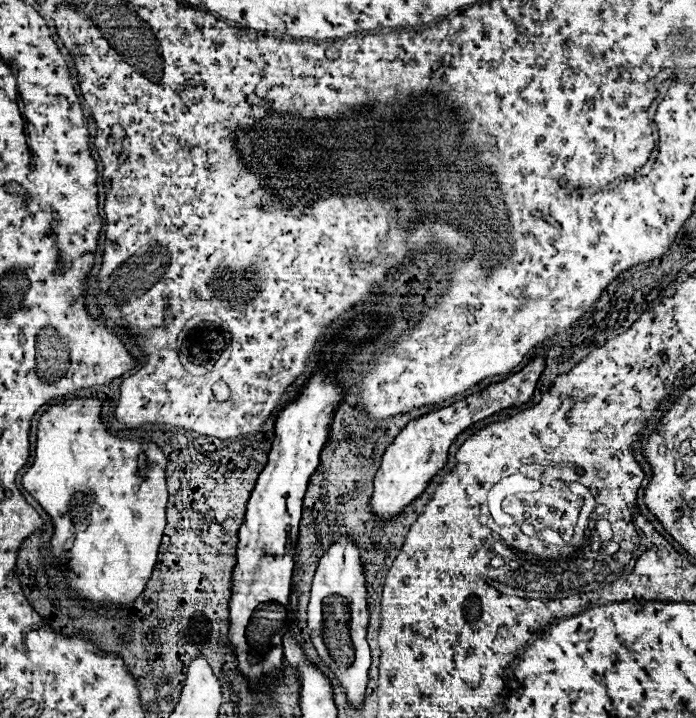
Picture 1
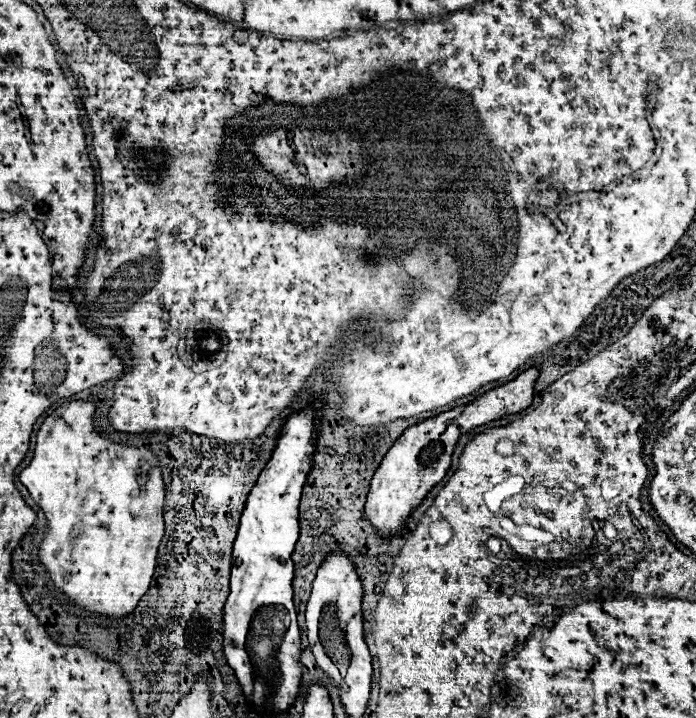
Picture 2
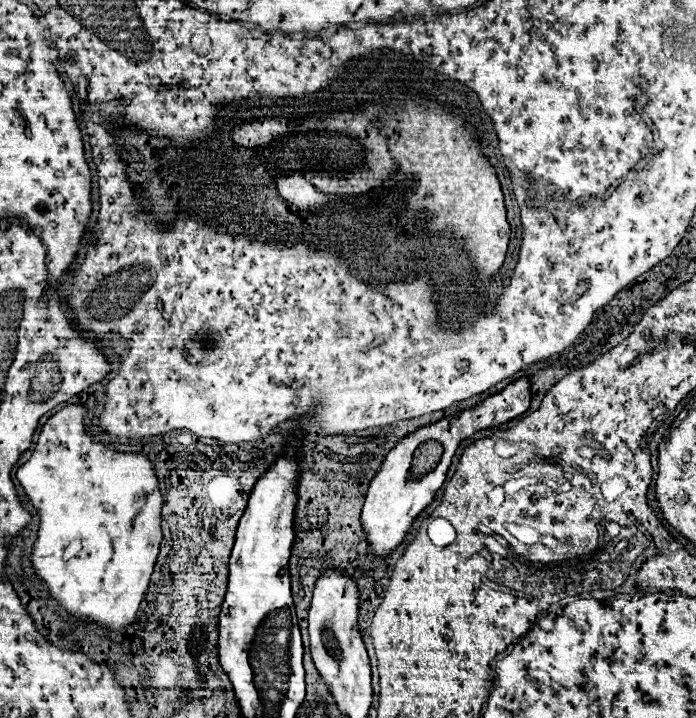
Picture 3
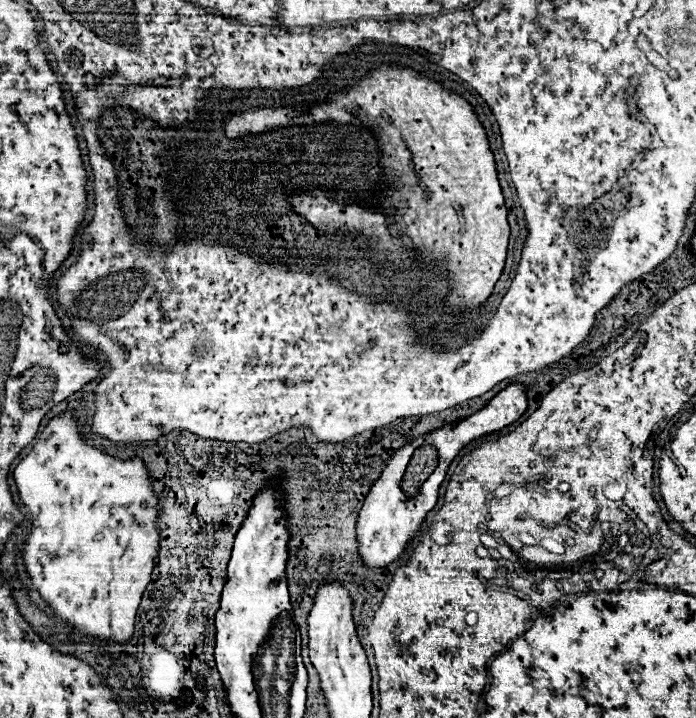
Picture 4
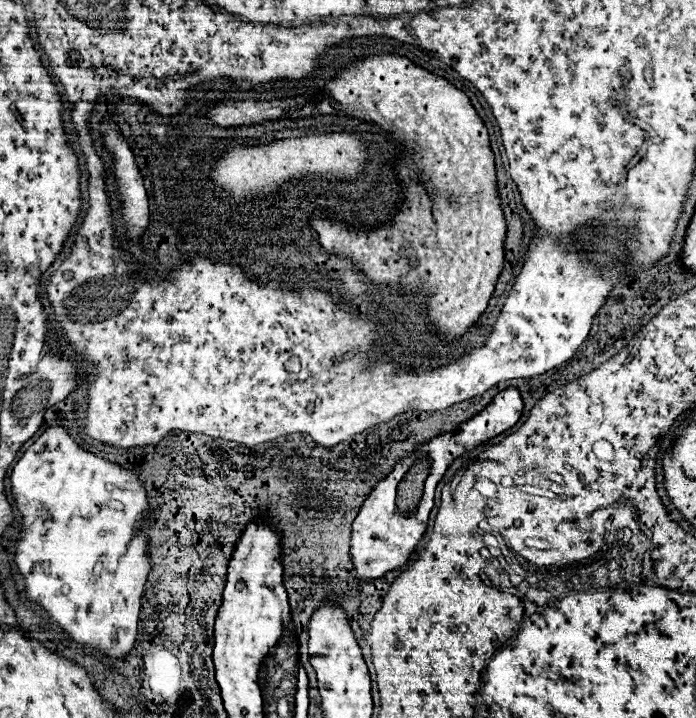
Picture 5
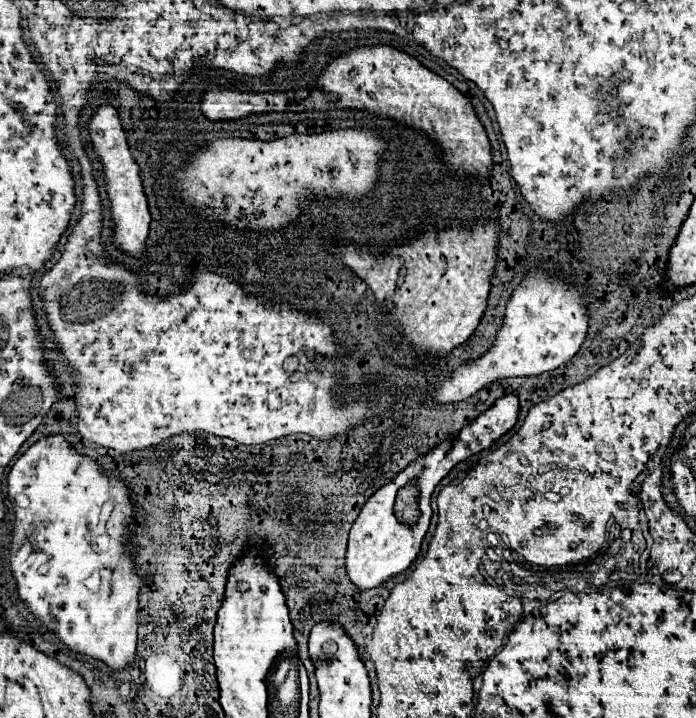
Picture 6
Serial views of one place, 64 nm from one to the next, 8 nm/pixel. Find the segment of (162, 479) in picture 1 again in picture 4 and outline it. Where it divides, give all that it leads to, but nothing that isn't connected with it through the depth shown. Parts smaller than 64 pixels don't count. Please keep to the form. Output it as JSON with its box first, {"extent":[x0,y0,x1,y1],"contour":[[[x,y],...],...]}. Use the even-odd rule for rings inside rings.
{"extent":[14,412,160,644],"contour":[[[62,412],[58,416],[54,416],[48,426],[44,428],[44,432],[40,434],[38,442],[34,444],[32,452],[14,468],[14,480],[20,492],[20,500],[22,504],[26,504],[30,508],[32,514],[32,534],[28,536],[26,548],[24,548],[24,564],[28,574],[32,576],[32,584],[34,588],[40,592],[40,596],[54,608],[56,616],[62,618],[64,622],[70,622],[74,628],[78,628],[82,634],[88,636],[98,636],[104,640],[116,640],[120,644],[124,644],[126,640],[132,638],[134,632],[134,624],[136,624],[136,612],[142,600],[142,594],[150,582],[150,574],[154,568],[154,560],[158,554],[158,540],[160,540],[160,530],[156,524],[158,518],[158,506],[160,500],[152,488],[152,478],[148,474],[148,468],[144,464],[144,460],[140,458],[128,458],[128,460],[120,460],[114,458],[98,448],[92,448],[90,444],[86,444],[86,440],[78,434],[78,418],[72,412]]]}

